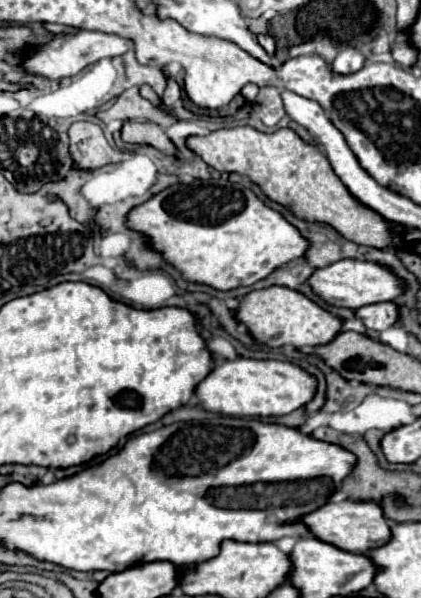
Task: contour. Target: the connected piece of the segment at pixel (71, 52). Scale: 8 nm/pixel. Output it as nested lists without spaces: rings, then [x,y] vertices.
[[[80,29],[76,35],[56,35],[50,37],[46,43],[40,45],[40,49],[36,49],[36,53],[24,63],[24,67],[34,73],[34,75],[46,75],[50,79],[62,79],[62,77],[70,77],[76,75],[78,71],[82,71],[86,65],[96,63],[104,57],[116,57],[122,55],[126,51],[130,51],[134,47],[134,43],[130,39],[124,39],[120,35],[112,35],[112,33],[98,33],[98,31],[86,31]]]

